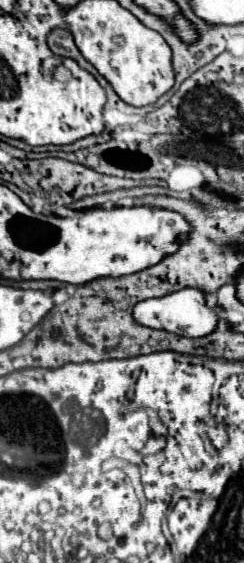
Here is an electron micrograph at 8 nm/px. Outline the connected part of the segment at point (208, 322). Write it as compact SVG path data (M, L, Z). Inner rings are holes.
M184 288L184 290L178 290L178 292L166 294L162 298L142 300L134 306L134 318L142 326L166 330L166 332L172 332L172 334L178 334L178 336L188 336L188 338L198 338L198 336L210 334L216 328L218 312L220 312L218 308L206 306L204 292L200 292L196 288Z

